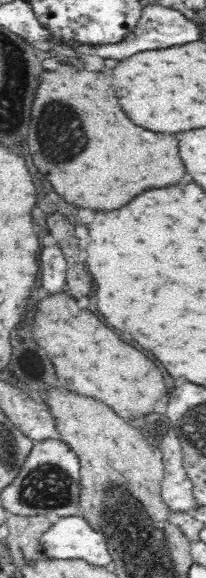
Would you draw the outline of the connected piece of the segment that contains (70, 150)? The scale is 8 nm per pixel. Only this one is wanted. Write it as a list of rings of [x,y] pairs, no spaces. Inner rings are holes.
[[[68,65],[66,67],[60,67],[56,71],[48,71],[42,75],[42,83],[40,83],[40,89],[38,89],[38,95],[36,95],[36,101],[34,101],[34,109],[32,109],[32,123],[30,123],[30,133],[28,133],[28,143],[30,143],[30,151],[32,151],[32,157],[34,157],[34,163],[36,167],[40,169],[40,173],[44,173],[48,177],[48,181],[52,183],[54,191],[70,205],[76,205],[76,207],[82,207],[82,209],[94,209],[94,211],[114,211],[114,209],[120,209],[124,207],[126,203],[130,203],[136,195],[140,195],[142,191],[146,189],[162,189],[162,187],[168,187],[168,185],[178,185],[186,173],[186,167],[184,163],[180,161],[180,155],[178,155],[178,141],[174,135],[168,135],[168,133],[152,133],[148,129],[142,129],[138,125],[134,125],[122,111],[116,95],[114,95],[114,87],[112,87],[112,79],[106,77],[104,73],[90,73],[90,71],[80,71],[76,73]]]

